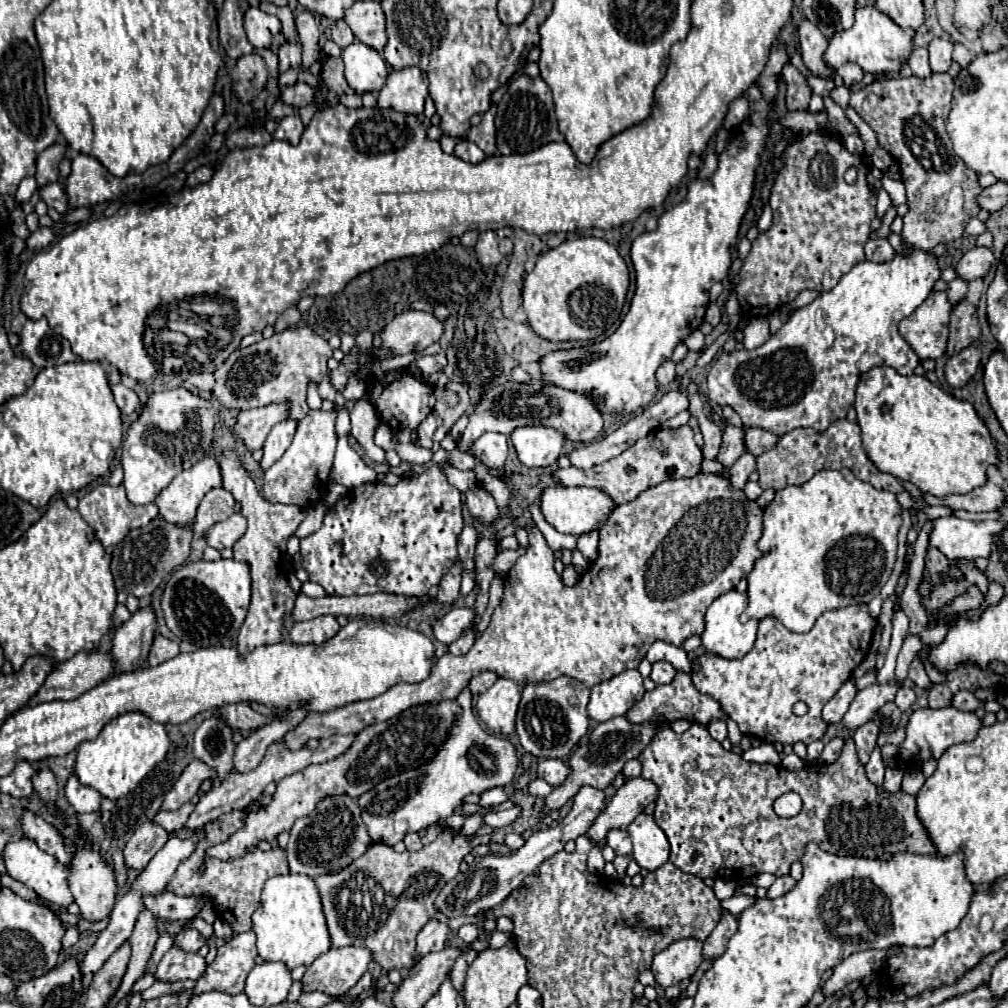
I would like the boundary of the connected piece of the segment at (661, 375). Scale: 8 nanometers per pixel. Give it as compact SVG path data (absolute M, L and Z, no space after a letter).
M665 362L657 370L657 382L659 386L669 386L673 380L675 380L675 362Z

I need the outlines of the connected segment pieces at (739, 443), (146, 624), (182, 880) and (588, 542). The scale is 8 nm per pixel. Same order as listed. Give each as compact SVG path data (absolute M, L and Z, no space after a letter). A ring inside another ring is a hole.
M725 426L723 430L723 444L717 454L717 462L723 464L723 468L731 468L737 458L743 454L743 430L735 426Z
M151 604L141 606L127 622L123 622L115 630L113 638L113 654L115 654L115 668L119 670L135 670L147 660L149 648L153 644L157 632L157 616Z
M237 810L237 812L231 812L227 816L223 814L221 818L227 818L227 826L219 826L219 830L211 830L211 834L207 834L207 842L203 842L203 846L199 846L199 850L195 850L195 854L191 854L191 858L187 858L187 862L179 864L179 870L175 872L175 878L169 882L167 890L177 894L177 896L209 894L219 918L229 922L235 934L241 934L241 932L251 930L251 914L259 908L259 896L261 896L265 880L271 876L289 872L287 854L283 848L273 848L269 852L261 852L259 848L253 848L243 858L237 858L233 862L219 862L215 858L205 860L205 850L209 846L225 842L235 830L243 828L245 812ZM203 862L205 862L205 870L199 872L199 864L203 864Z
M593 530L593 532L587 532L587 534L581 534L579 536L579 542L577 542L581 554L587 558L587 562L595 562L597 558L597 544L599 544L599 532Z

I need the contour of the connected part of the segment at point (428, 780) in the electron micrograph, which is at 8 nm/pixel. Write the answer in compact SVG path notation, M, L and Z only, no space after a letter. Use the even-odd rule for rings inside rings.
M463 688L457 696L463 706L463 714L457 718L451 736L439 750L433 762L421 766L411 774L397 774L383 780L375 790L369 790L357 800L361 818L367 826L373 842L383 842L387 846L397 844L411 832L429 828L431 824L445 822L447 816L463 802L467 794L481 794L495 786L507 786L517 770L517 756L513 744L503 736L487 734L475 720L471 712L471 692Z

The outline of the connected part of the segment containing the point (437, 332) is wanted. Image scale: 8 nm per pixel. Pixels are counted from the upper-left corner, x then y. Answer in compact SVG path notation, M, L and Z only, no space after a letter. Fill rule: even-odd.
M407 310L395 316L379 336L383 350L389 350L393 356L401 356L415 348L427 348L437 342L441 334L443 322L439 322L433 314Z

